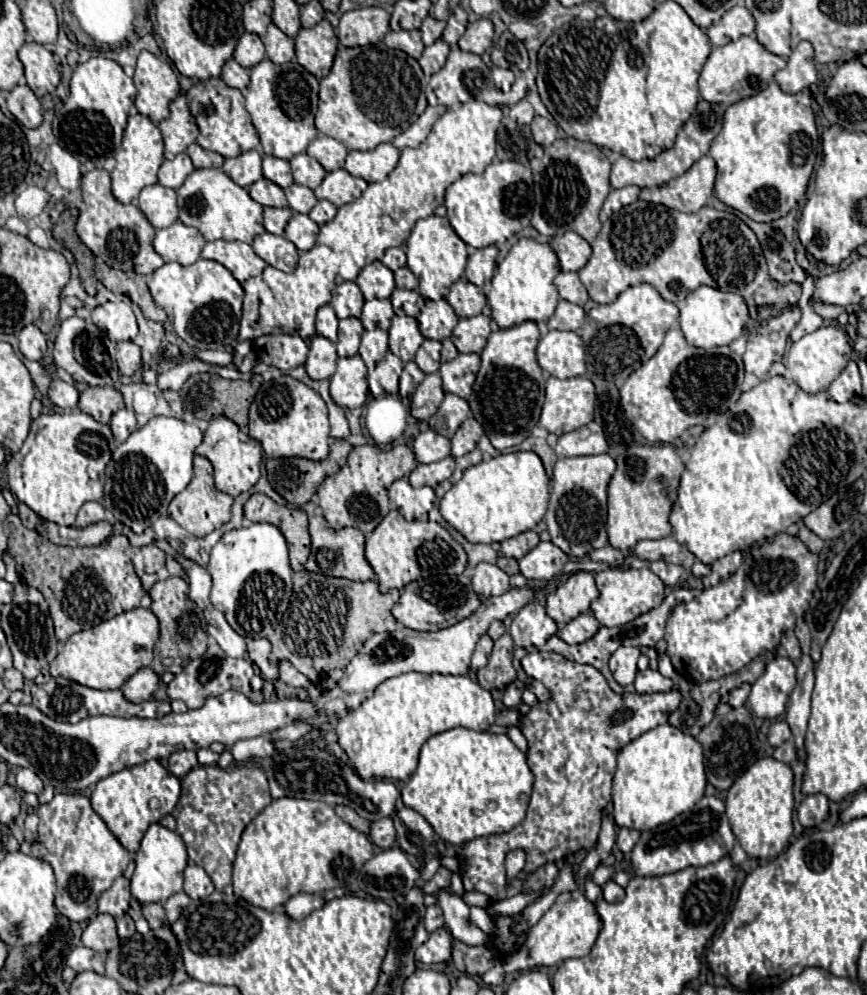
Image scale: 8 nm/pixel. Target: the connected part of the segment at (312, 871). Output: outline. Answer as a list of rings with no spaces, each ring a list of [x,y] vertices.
[[[278,798],[272,800],[242,832],[234,860],[234,894],[252,906],[274,910],[294,894],[320,894],[354,884],[354,876],[374,854],[372,842],[324,802]]]

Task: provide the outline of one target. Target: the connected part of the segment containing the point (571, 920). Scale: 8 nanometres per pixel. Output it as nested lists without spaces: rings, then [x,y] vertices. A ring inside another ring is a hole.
[[[580,888],[572,892],[562,892],[552,904],[552,908],[530,930],[522,950],[516,950],[514,954],[510,954],[510,958],[504,958],[502,962],[504,972],[514,974],[518,972],[518,968],[532,970],[534,966],[554,966],[568,958],[582,958],[592,950],[600,930],[602,930],[602,918],[596,910],[596,904],[590,902]]]

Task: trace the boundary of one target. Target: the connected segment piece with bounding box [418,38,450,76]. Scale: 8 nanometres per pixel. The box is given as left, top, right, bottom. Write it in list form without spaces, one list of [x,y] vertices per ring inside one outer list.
[[[442,38],[438,42],[434,42],[432,46],[426,46],[422,56],[420,56],[420,60],[418,60],[422,70],[424,70],[424,74],[432,76],[434,72],[438,72],[444,66],[444,62],[446,62],[448,52],[450,52],[450,48],[448,48],[448,44]]]

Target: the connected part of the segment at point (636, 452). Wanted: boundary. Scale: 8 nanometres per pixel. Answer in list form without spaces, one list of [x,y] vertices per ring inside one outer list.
[[[670,444],[630,446],[616,458],[616,472],[608,484],[608,538],[618,550],[628,550],[640,540],[658,540],[672,534],[668,522],[670,508],[676,500],[684,462]]]

